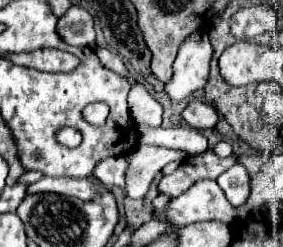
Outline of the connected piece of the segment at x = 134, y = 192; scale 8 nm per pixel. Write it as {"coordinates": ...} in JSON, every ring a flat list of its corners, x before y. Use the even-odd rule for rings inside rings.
{"coordinates":[[136,144,136,148,126,154,126,158,130,162,130,168,126,174,126,194,130,198,144,198,152,178,168,162,172,162,174,158,182,158,182,154,178,150]]}

